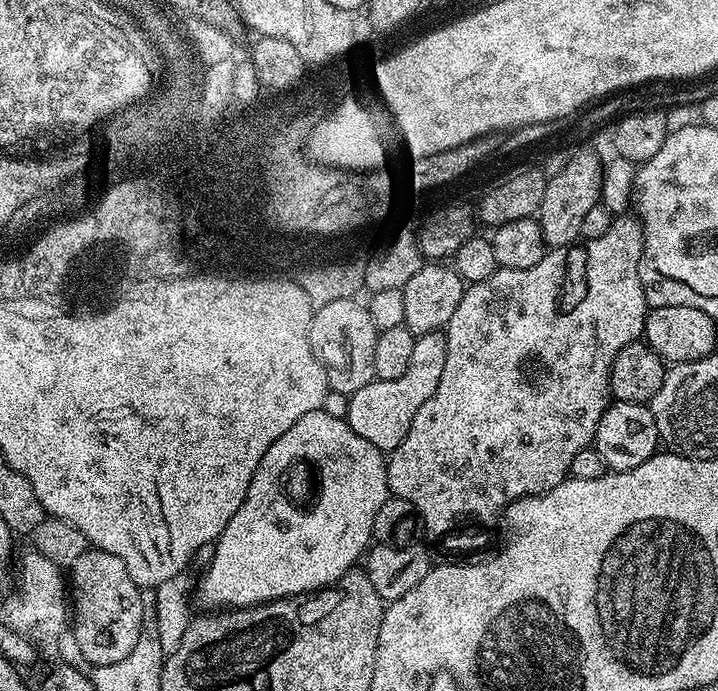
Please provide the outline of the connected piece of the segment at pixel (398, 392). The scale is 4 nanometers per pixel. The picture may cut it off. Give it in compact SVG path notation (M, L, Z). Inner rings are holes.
M443 331L431 332L425 336L416 337L414 355L410 358L410 366L406 366L406 374L389 380L372 380L362 390L347 397L348 413L346 419L350 430L366 438L375 448L385 454L393 450L406 438L410 430L410 422L414 422L414 414L422 410L422 402L438 390L438 382L442 382L442 369L446 367L447 335Z

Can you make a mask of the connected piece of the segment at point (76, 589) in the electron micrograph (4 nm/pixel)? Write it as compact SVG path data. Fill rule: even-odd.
M89 548L68 569L72 594L72 631L79 654L89 667L122 662L141 636L142 590L120 558Z

